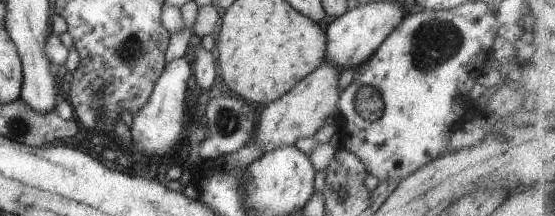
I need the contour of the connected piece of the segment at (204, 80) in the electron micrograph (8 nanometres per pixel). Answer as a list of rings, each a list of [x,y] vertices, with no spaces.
[[[196,35],[189,44],[188,52],[184,55],[190,61],[195,78],[197,79],[198,90],[209,90],[217,76],[215,72],[215,58],[212,52],[208,52],[202,46],[202,40]]]

